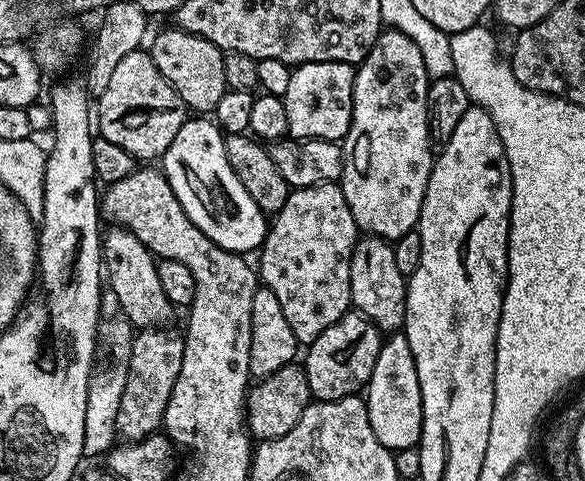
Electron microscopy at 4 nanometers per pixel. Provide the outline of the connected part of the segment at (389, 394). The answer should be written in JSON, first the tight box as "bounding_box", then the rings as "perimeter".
{"bounding_box":[366,333,423,452],"perimeter":[[[391,333],[381,346],[376,367],[366,387],[369,422],[381,445],[393,452],[417,447],[423,428],[423,402],[415,359],[405,333]]]}

